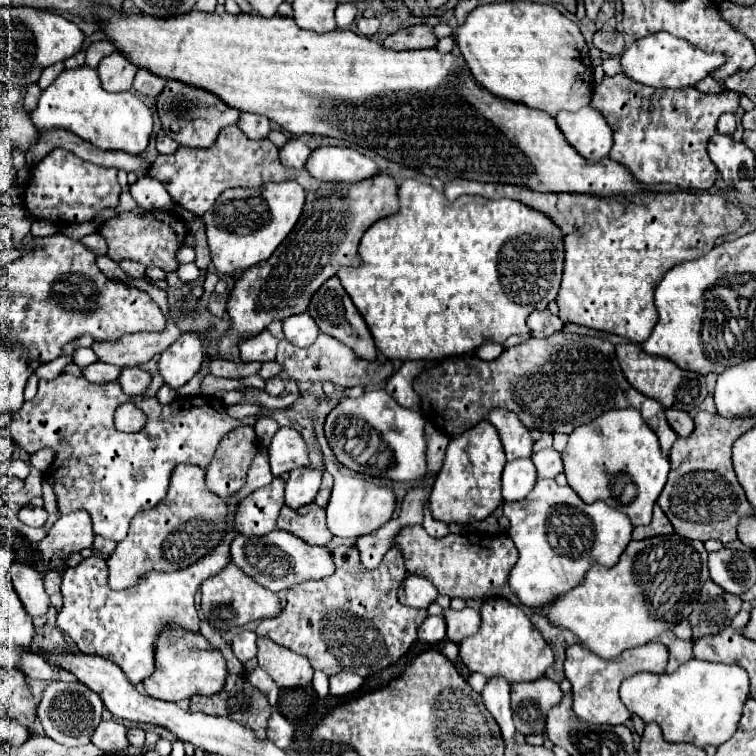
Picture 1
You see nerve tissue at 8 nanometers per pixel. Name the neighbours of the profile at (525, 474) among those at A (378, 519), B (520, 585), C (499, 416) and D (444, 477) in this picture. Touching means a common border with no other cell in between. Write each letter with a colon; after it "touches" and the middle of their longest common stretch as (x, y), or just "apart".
A: apart
B: touches (525, 497)
C: touches (518, 458)
D: touches (500, 481)

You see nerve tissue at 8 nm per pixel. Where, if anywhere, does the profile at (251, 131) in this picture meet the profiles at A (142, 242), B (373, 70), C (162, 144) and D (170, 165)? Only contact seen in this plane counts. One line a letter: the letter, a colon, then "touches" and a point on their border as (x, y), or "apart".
A: apart
B: touches (257, 114)
C: apart
D: touches (248, 136)

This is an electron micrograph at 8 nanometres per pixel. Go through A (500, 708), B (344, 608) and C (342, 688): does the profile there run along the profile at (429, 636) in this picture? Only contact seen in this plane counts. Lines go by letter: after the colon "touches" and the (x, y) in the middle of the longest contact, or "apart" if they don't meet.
A: apart
B: touches (419, 626)
C: apart

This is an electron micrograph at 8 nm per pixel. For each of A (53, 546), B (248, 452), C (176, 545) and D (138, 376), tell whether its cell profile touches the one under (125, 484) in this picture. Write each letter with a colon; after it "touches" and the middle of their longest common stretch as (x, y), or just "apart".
A: touches (86, 513)
B: touches (222, 438)
C: touches (163, 497)
D: touches (127, 393)

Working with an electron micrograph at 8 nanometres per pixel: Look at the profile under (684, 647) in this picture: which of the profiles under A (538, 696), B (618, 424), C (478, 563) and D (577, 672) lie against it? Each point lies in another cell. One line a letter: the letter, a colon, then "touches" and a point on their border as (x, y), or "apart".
A: apart
B: apart
C: apart
D: touches (667, 653)

